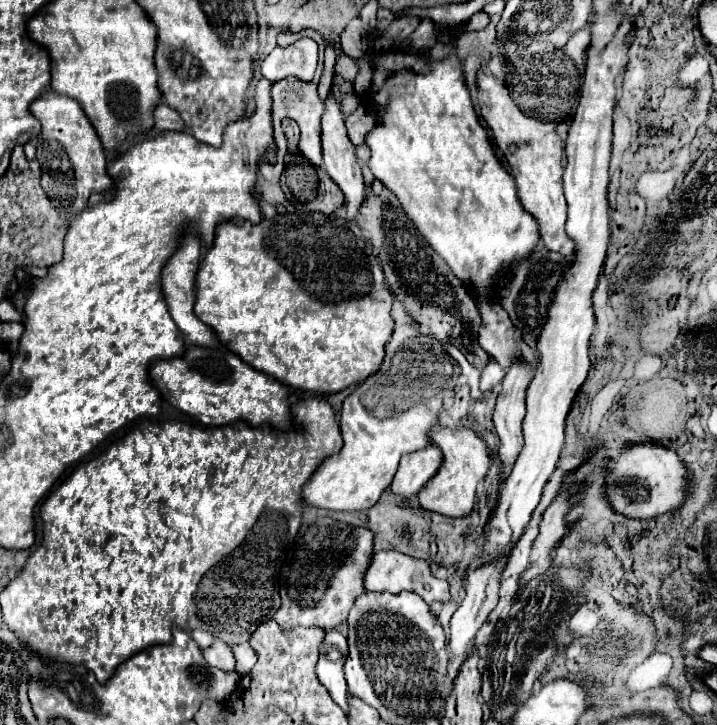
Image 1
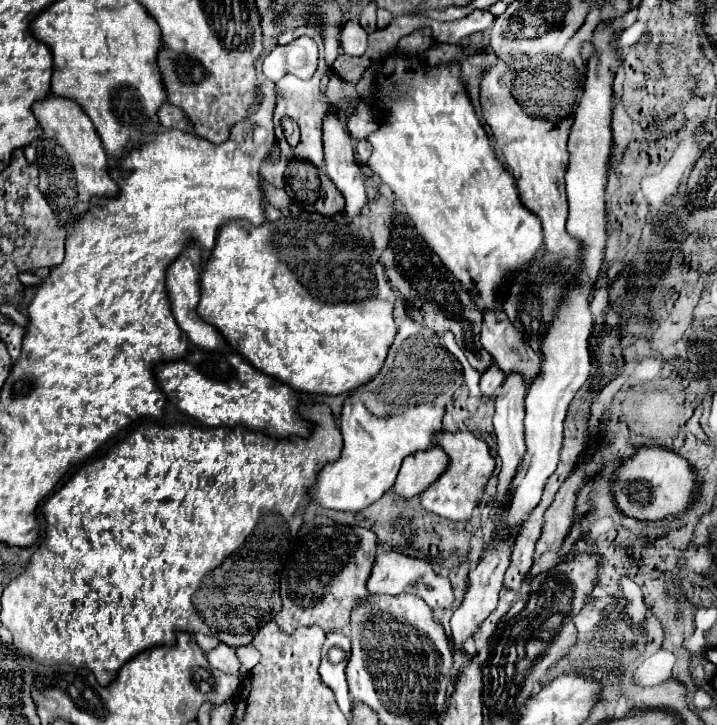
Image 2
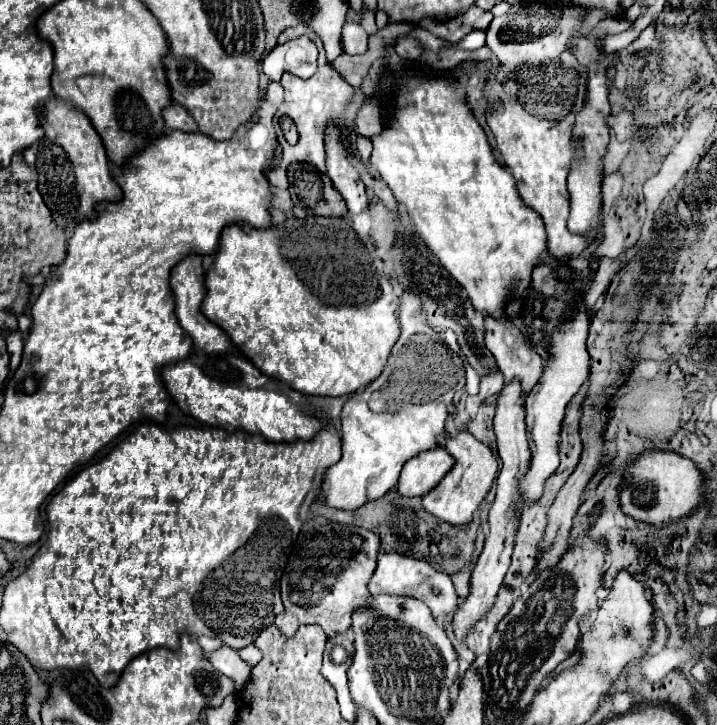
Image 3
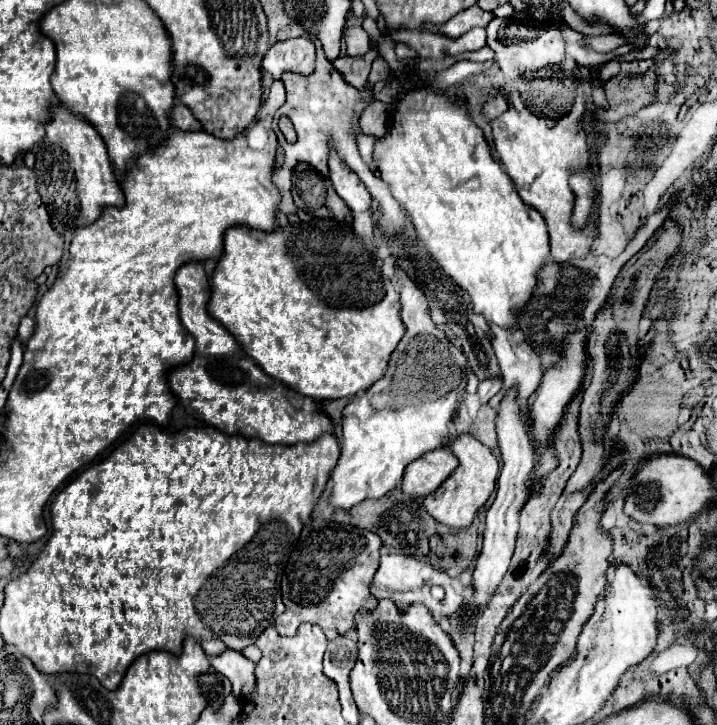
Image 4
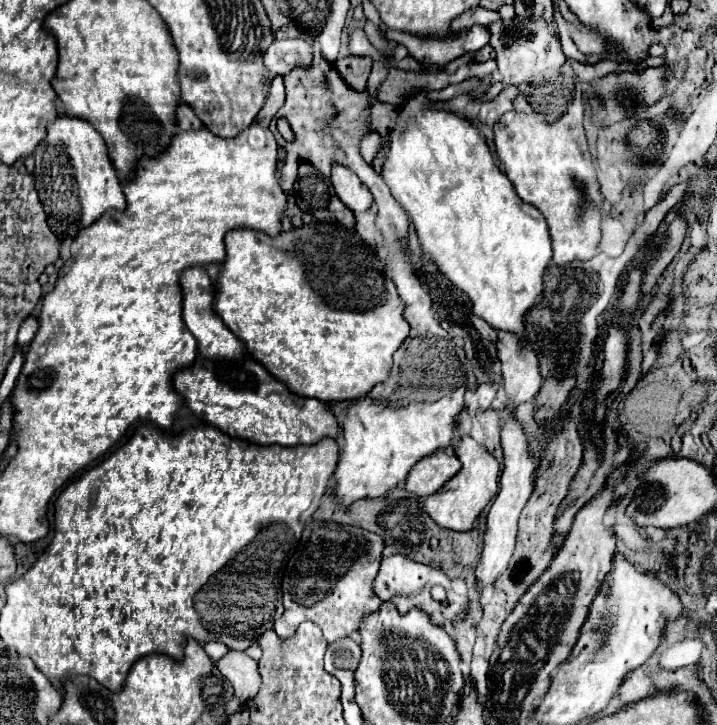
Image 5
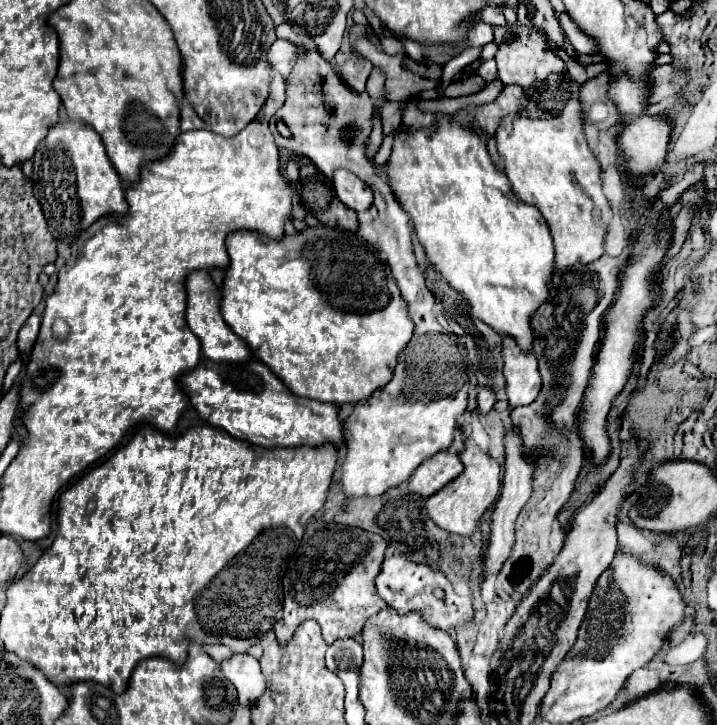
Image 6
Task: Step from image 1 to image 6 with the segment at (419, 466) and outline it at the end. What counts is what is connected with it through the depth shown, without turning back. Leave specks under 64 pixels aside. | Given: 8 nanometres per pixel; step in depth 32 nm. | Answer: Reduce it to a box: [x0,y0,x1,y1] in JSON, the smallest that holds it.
[410,450,464,498]

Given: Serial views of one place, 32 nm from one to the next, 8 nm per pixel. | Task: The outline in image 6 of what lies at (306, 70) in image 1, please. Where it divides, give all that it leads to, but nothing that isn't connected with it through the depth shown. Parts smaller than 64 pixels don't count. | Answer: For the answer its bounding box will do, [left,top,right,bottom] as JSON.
[268,38,296,80]

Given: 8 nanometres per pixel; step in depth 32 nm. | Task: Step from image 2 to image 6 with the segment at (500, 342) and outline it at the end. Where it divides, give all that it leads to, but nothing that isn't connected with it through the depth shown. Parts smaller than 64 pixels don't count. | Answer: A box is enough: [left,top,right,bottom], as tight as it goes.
[504,336,542,408]

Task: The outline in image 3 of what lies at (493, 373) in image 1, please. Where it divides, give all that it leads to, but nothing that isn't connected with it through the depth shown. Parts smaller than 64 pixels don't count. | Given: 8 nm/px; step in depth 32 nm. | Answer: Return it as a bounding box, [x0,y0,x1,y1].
[478,372,504,402]

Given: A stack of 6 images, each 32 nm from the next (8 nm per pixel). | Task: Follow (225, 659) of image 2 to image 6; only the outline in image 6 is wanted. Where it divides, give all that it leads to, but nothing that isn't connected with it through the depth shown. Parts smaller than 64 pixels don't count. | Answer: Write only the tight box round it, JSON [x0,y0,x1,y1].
[222,654,266,706]

